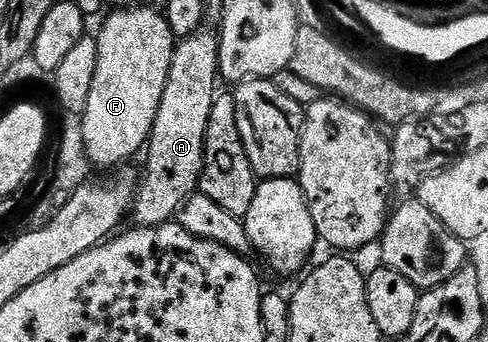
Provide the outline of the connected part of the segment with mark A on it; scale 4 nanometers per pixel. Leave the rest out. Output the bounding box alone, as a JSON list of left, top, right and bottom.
[132,28,220,226]

